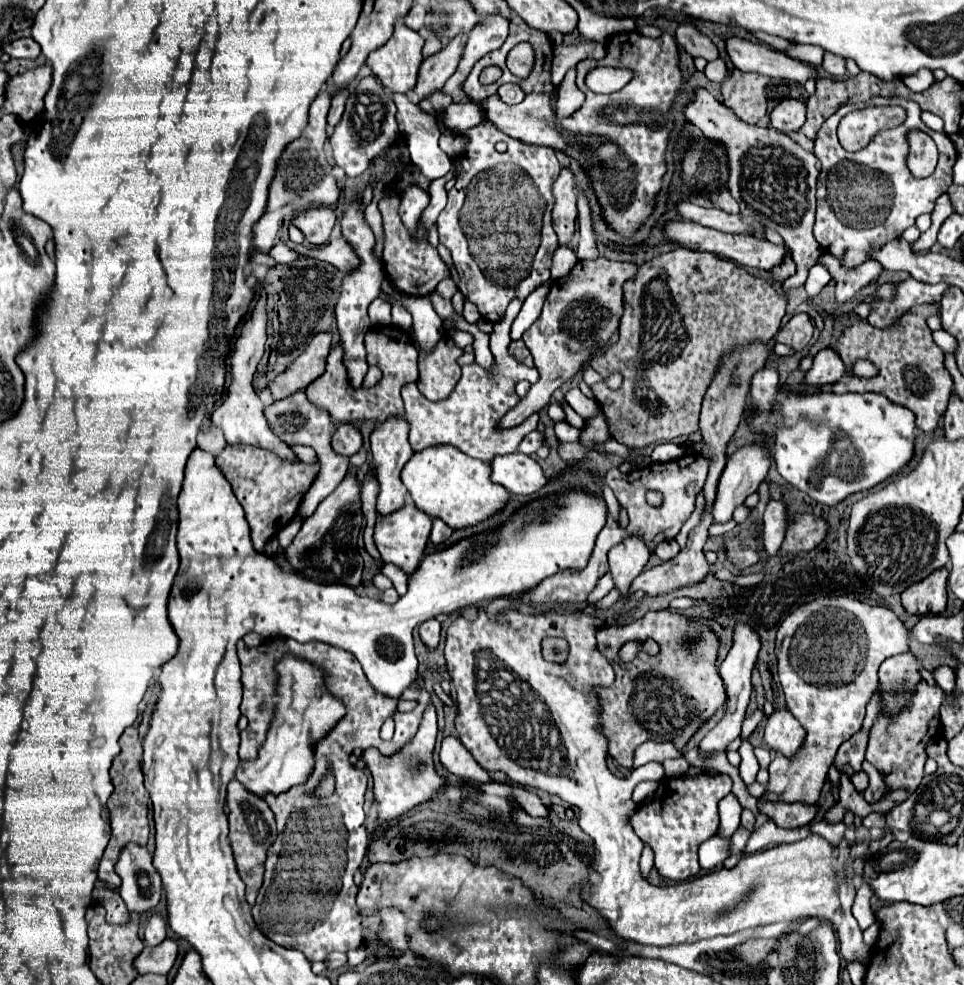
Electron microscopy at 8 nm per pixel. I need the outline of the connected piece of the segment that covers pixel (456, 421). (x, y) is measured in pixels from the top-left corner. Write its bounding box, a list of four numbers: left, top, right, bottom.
[401,300,539,462]

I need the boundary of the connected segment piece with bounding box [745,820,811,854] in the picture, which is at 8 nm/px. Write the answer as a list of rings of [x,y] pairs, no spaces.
[[[769,820],[769,822],[763,824],[757,832],[751,834],[751,840],[747,842],[745,854],[763,850],[765,844],[797,842],[797,840],[803,840],[805,836],[811,836],[811,824],[809,824],[809,826],[801,826],[801,828],[793,828],[793,830],[783,830],[783,828],[777,828],[777,826]]]

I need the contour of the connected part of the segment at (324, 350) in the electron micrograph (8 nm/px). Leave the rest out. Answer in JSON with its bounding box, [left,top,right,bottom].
[269,332,333,400]

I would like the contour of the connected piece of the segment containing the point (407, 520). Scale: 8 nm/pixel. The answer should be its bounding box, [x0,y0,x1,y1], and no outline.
[373,500,431,574]

